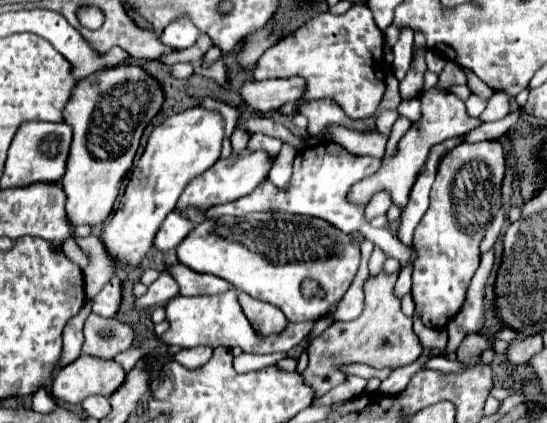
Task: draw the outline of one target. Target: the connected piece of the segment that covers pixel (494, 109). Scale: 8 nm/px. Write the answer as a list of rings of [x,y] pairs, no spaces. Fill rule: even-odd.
[[[493,93],[487,109],[481,115],[481,121],[497,121],[503,119],[511,111],[511,97],[507,93]]]

